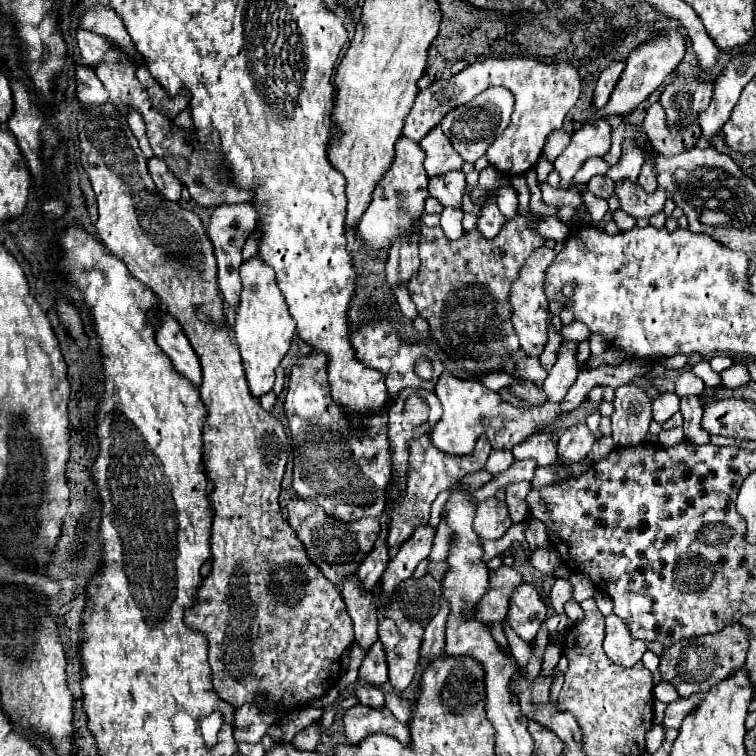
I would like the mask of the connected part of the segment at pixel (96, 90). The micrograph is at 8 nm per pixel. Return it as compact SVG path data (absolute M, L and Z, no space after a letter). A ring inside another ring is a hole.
M77 67L77 99L81 105L103 105L107 103L107 89L95 77L95 69L91 67Z

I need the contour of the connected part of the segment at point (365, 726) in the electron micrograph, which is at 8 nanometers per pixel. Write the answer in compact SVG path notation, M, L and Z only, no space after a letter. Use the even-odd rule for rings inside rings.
M355 705L351 709L347 709L345 717L345 735L347 741L351 745L357 745L359 741L363 741L369 735L375 733L383 733L383 735L391 735L395 737L399 743L403 745L411 745L411 731L407 725L399 723L395 719L395 715L383 707L383 709L371 709L365 705Z

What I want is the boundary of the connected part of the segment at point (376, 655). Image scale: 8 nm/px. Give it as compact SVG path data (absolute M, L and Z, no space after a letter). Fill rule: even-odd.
M375 641L373 647L369 647L359 667L359 681L371 683L371 685L383 685L387 681L387 657L381 641Z

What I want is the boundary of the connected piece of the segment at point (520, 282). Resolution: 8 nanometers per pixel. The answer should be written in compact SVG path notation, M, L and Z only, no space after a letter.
M539 247L535 249L529 259L525 261L519 279L515 281L513 289L511 289L511 305L513 305L513 327L519 335L519 343L521 349L529 355L529 357L539 357L543 353L543 347L547 343L547 297L543 293L543 279L545 279L545 269L551 265L555 257L555 251L549 247Z

